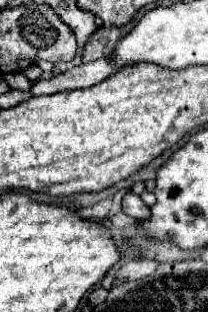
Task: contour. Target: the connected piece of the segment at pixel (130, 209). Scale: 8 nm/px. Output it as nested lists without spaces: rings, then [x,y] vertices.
[[[132,190],[126,192],[124,200],[122,200],[122,210],[124,214],[132,216],[132,218],[144,218],[144,216],[150,216],[148,214],[148,206],[140,200],[140,196],[136,196]]]

